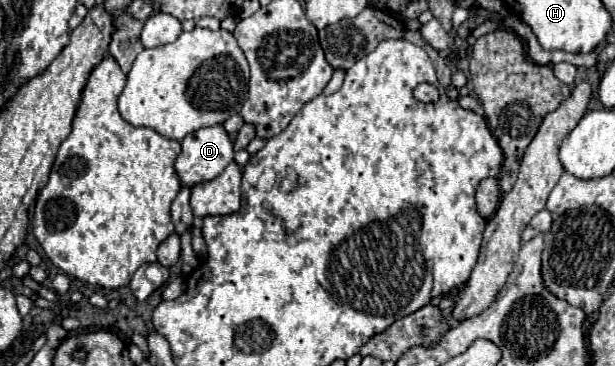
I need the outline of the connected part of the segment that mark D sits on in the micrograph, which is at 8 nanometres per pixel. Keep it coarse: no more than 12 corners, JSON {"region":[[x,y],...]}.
{"region":[[223,125],[189,133],[175,173],[181,187],[215,179],[233,161]]}

